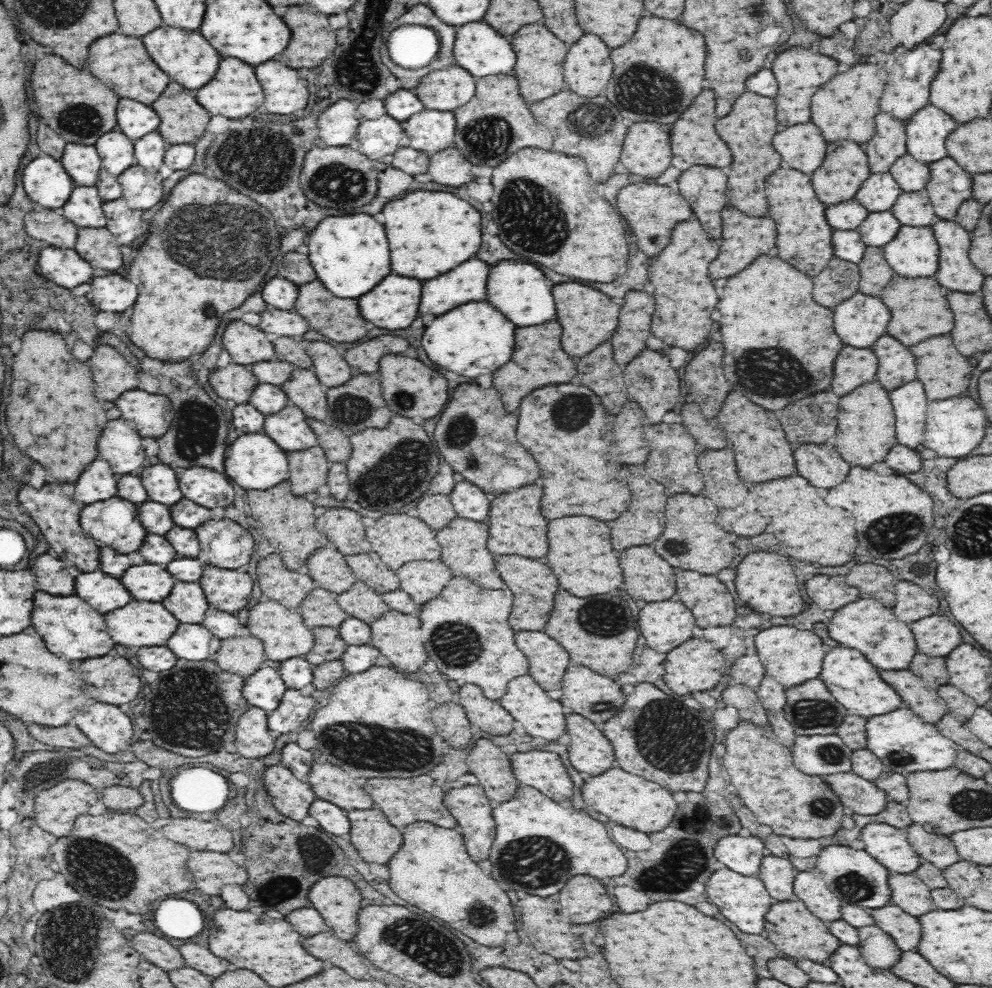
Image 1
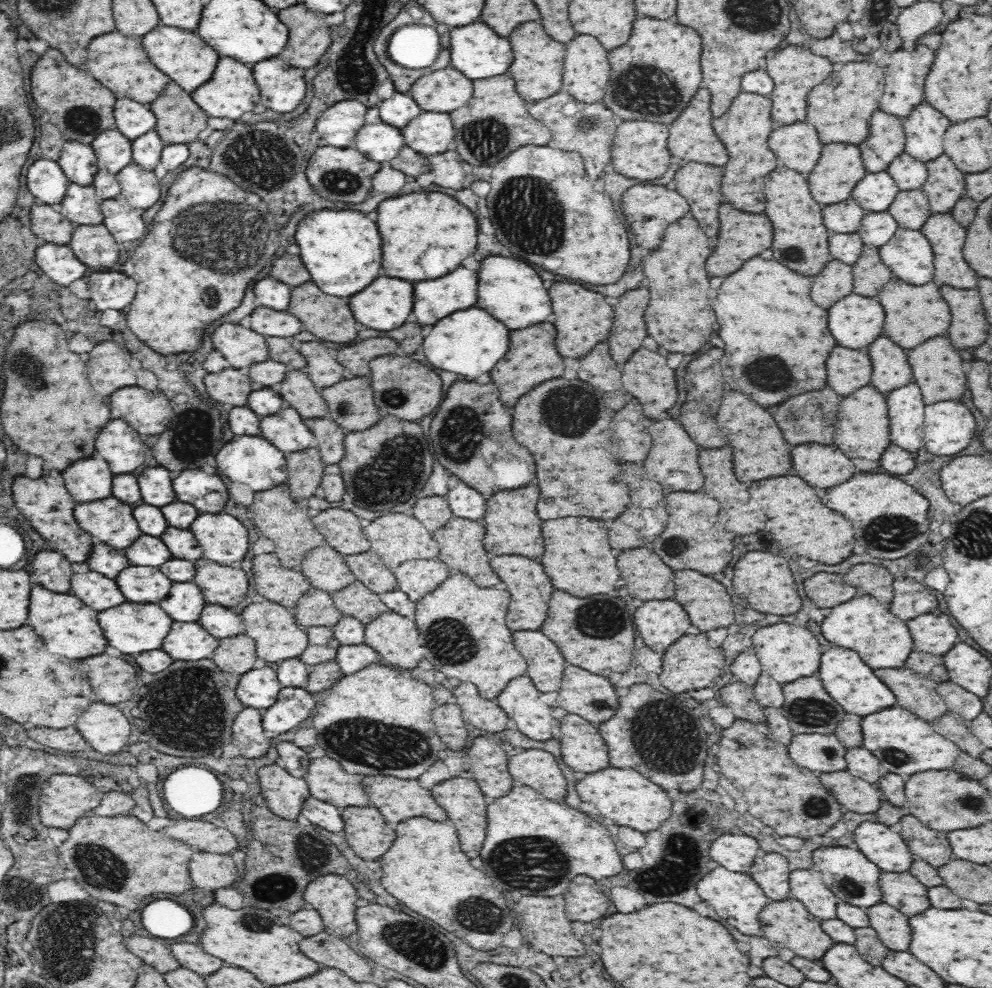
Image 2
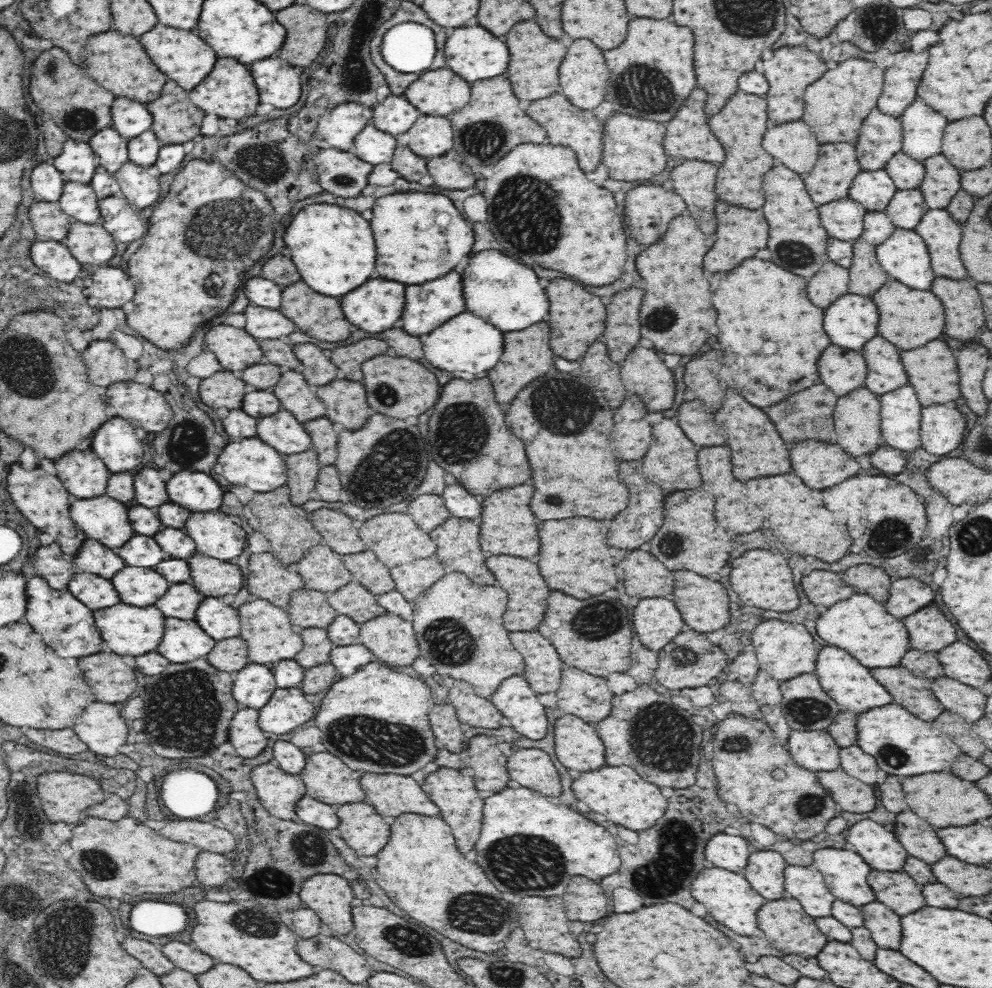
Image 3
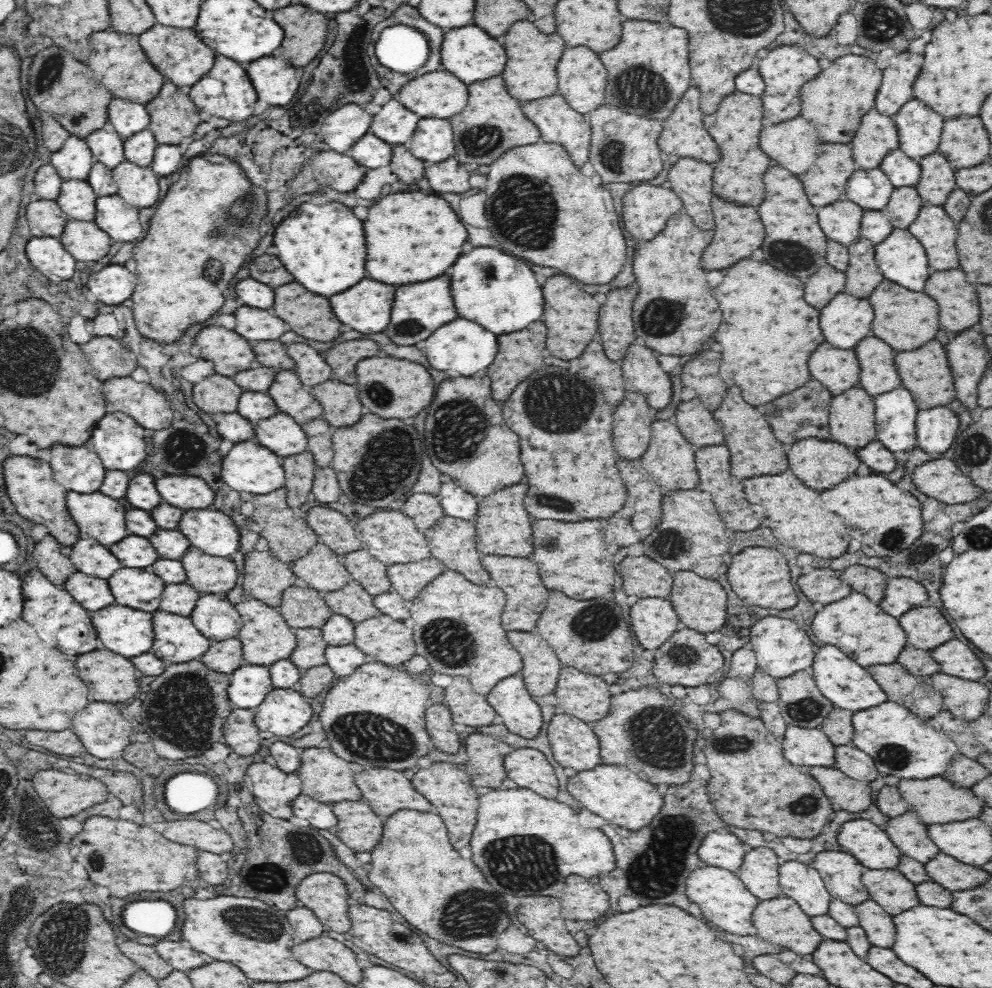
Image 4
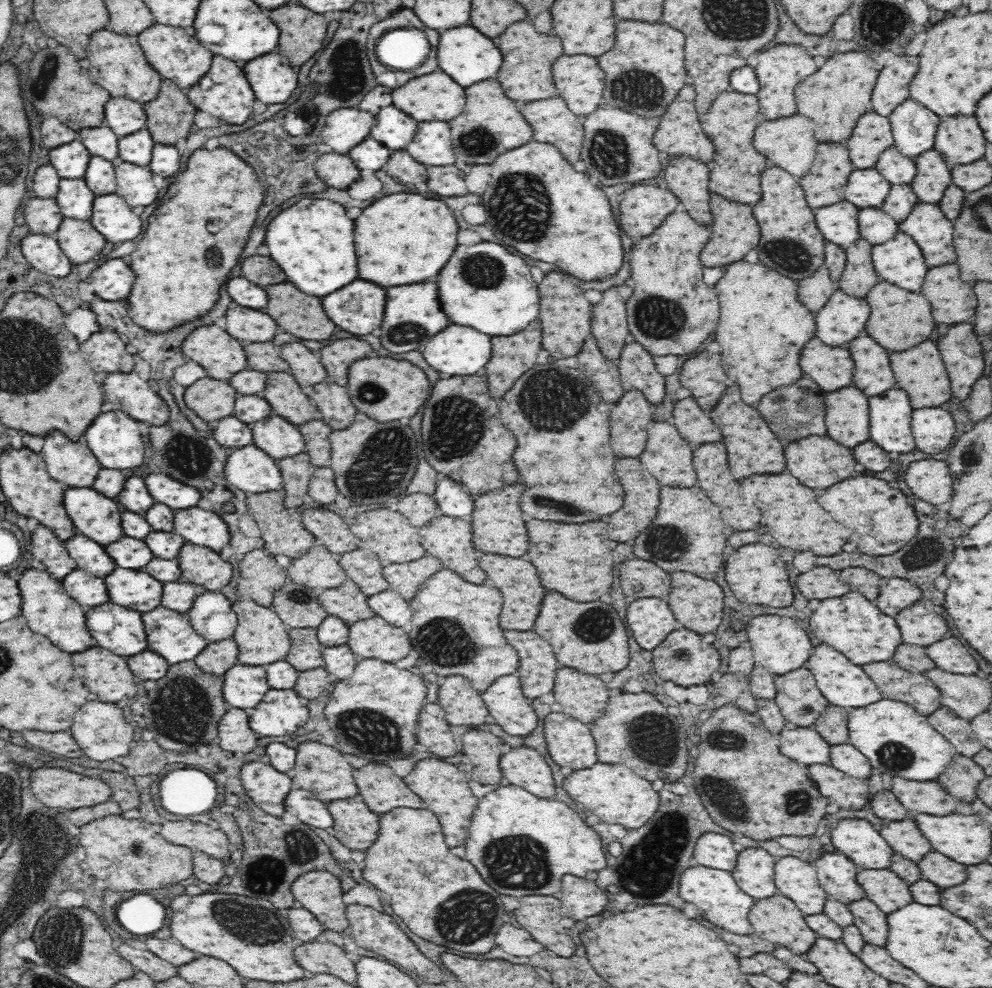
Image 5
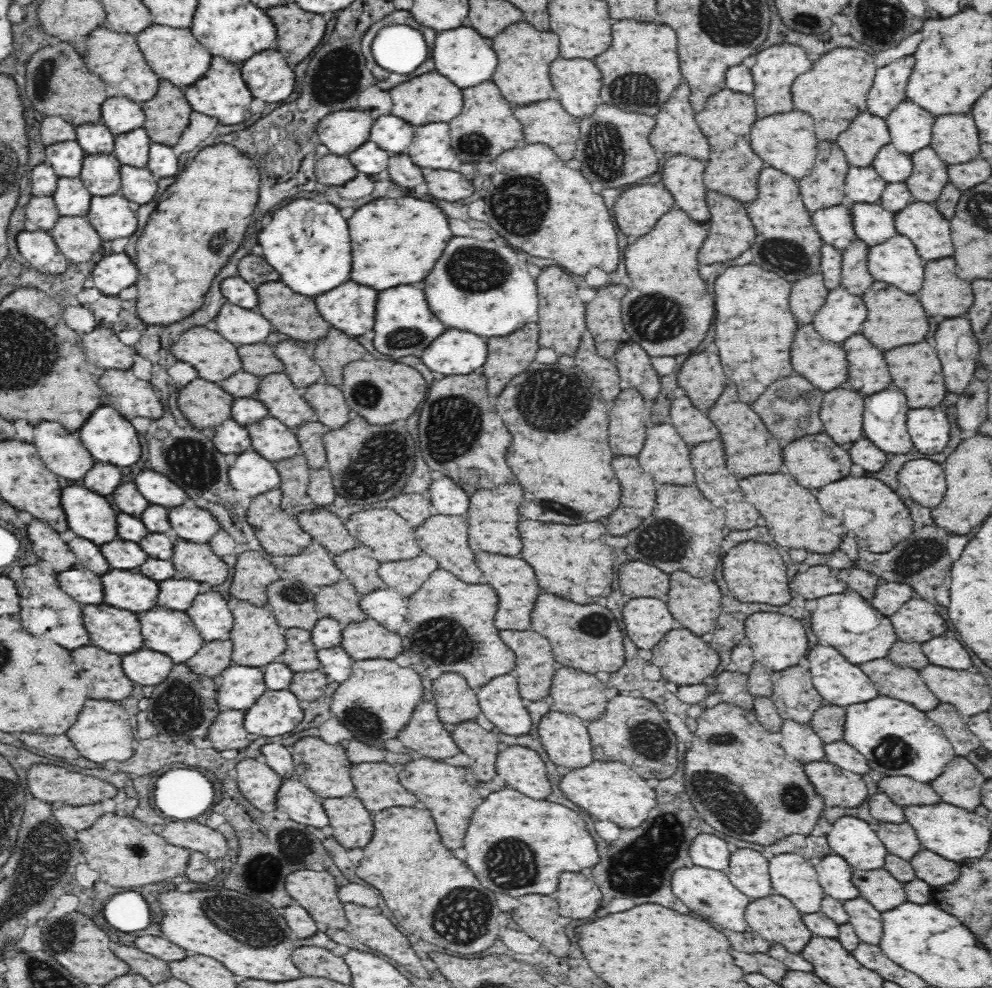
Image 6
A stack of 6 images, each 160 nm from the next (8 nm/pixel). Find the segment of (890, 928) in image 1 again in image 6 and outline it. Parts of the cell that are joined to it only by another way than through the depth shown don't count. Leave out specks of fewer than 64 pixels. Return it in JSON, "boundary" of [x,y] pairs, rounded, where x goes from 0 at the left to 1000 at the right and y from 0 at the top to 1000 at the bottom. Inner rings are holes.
{"boundary":[[[869,907],[859,911],[850,912],[851,919],[855,921],[857,935],[863,939],[869,953],[885,955],[889,949],[889,929],[887,923]]]}

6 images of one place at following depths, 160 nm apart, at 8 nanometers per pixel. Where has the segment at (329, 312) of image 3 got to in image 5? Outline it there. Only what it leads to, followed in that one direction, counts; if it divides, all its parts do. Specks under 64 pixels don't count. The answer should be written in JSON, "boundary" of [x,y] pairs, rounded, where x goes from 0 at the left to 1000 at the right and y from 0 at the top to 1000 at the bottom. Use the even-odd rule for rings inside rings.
{"boundary":[[[286,285],[270,289],[270,318],[292,338],[304,344],[331,344],[339,336],[339,328],[329,320],[325,304],[302,296],[296,287]]]}

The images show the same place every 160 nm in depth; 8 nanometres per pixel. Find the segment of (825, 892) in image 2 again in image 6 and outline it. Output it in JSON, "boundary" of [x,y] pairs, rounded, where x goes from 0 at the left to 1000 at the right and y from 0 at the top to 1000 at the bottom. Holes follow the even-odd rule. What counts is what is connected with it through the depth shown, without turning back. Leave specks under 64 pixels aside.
{"boundary":[[[789,863],[775,869],[775,882],[780,904],[795,909],[807,925],[828,921],[832,903],[816,870],[804,864]]]}

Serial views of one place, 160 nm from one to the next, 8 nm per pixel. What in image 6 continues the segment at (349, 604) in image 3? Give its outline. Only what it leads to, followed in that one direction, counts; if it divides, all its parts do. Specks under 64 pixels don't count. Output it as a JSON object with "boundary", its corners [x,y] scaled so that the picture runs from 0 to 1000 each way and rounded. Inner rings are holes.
{"boundary":[[[351,587],[320,595],[316,605],[319,617],[325,624],[338,626],[347,633],[371,626],[371,621],[363,614],[365,602]]]}

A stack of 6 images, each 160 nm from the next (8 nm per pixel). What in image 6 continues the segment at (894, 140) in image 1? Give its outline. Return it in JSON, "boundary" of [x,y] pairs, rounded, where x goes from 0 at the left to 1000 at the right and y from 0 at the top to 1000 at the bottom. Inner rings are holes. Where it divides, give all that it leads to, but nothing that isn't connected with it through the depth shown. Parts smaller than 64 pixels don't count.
{"boundary":[[[873,113],[867,115],[845,140],[845,146],[853,154],[857,168],[865,170],[879,168],[885,153],[897,145],[893,119],[883,119]]]}

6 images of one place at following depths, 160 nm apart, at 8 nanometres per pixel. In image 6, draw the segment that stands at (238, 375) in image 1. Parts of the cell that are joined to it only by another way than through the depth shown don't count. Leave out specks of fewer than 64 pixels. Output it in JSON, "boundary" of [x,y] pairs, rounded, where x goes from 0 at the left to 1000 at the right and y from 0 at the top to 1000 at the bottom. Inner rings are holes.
{"boundary":[[[200,383],[181,392],[178,408],[193,431],[199,434],[219,432],[234,421],[236,401],[220,389]]]}

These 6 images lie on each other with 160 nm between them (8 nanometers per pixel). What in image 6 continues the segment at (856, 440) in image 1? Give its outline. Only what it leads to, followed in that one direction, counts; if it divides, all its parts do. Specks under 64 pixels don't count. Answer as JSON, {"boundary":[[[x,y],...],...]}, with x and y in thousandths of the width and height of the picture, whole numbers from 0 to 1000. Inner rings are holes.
{"boundary":[[[843,393],[831,399],[828,409],[827,423],[831,427],[830,437],[837,440],[843,449],[855,449],[871,443],[869,399],[861,395]]]}

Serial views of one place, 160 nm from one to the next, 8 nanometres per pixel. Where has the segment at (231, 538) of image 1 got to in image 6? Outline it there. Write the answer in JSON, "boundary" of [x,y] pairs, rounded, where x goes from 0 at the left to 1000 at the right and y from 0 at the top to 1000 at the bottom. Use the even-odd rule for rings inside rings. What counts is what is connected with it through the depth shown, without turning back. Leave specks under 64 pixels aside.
{"boundary":[[[197,510],[177,512],[169,516],[173,541],[182,547],[208,551],[224,536],[222,527],[210,515]]]}

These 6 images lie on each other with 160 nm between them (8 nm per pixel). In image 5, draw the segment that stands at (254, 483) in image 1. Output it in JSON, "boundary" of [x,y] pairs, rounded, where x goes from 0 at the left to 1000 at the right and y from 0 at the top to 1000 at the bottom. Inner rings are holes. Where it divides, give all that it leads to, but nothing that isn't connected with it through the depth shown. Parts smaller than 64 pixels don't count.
{"boundary":[[[256,449],[233,455],[226,478],[232,490],[253,502],[282,496],[285,492],[278,466]]]}

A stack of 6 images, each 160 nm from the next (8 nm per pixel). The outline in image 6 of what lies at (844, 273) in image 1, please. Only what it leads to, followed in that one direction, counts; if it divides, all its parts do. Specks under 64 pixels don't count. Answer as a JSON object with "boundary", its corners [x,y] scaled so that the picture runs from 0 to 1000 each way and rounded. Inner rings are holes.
{"boundary":[[[829,274],[798,287],[798,300],[796,300],[796,310],[802,322],[808,328],[819,326],[821,318],[829,312],[836,300],[835,290],[831,287]]]}

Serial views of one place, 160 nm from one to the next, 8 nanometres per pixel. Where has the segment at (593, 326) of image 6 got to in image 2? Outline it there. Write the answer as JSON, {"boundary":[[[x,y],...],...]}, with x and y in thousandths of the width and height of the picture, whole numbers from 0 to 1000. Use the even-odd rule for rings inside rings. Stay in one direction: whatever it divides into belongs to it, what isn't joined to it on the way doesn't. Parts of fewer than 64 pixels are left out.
{"boundary":[[[649,291],[633,294],[625,306],[619,310],[621,324],[619,332],[613,340],[615,358],[622,367],[630,367],[635,364],[639,354],[647,350],[647,344],[653,340],[651,326],[649,326],[649,314],[655,308],[655,296]]]}

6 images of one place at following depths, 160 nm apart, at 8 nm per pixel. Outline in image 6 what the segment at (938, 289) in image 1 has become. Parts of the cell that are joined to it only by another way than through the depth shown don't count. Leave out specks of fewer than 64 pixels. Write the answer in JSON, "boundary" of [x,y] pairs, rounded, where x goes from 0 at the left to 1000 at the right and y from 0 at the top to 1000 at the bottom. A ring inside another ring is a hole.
{"boundary":[[[880,285],[871,298],[875,310],[875,324],[871,326],[871,340],[877,342],[887,354],[897,354],[913,348],[929,346],[935,338],[935,320],[923,298],[913,298],[893,285]]]}

